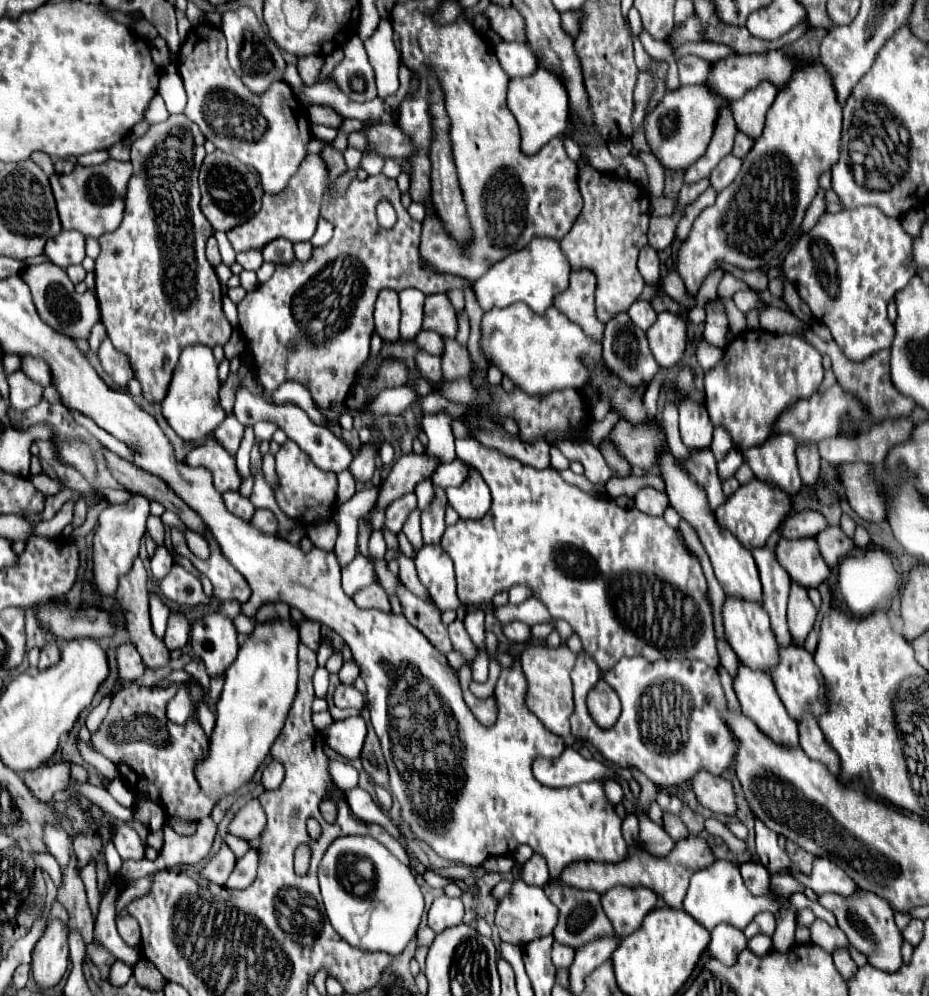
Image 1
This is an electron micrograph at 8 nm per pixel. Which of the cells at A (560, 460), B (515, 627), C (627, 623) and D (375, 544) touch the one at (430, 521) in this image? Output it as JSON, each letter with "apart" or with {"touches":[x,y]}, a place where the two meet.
{"A":"apart","B":"apart","C":{"touches":[442,535]},"D":"apart"}

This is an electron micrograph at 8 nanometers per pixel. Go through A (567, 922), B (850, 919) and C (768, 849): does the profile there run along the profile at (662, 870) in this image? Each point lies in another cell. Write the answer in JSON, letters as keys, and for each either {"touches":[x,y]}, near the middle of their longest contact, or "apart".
{"A":{"touches":[578,887]},"B":"apart","C":"apart"}

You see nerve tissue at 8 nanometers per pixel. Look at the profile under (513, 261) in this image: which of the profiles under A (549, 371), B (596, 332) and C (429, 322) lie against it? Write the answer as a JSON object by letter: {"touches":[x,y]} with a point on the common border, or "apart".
{"A":{"touches":[520,302]},"B":{"touches":[566,287]},"C":"apart"}

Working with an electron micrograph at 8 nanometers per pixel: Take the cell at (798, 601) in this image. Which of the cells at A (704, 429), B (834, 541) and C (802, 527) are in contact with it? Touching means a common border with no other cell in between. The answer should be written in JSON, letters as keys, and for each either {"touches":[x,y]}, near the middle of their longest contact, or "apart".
{"A":"apart","B":"apart","C":"apart"}

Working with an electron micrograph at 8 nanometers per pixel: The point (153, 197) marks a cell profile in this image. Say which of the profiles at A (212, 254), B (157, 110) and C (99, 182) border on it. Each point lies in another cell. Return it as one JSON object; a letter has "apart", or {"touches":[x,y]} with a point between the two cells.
{"A":{"touches":[205,253]},"B":{"touches":[160,121]},"C":{"touches":[124,203]}}

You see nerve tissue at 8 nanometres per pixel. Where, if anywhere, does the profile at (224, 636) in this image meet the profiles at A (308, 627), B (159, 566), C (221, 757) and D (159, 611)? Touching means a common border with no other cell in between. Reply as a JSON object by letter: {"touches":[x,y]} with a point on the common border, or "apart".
{"A":"apart","B":"apart","C":{"touches":[233,662]},"D":"apart"}

